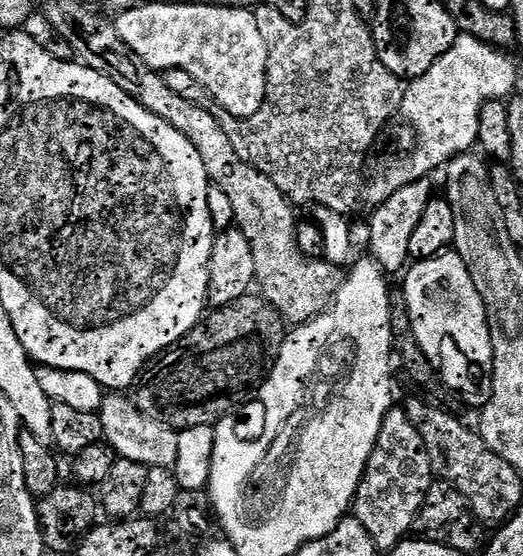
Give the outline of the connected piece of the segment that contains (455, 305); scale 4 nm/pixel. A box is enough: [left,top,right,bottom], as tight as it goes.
[403,250,493,410]

